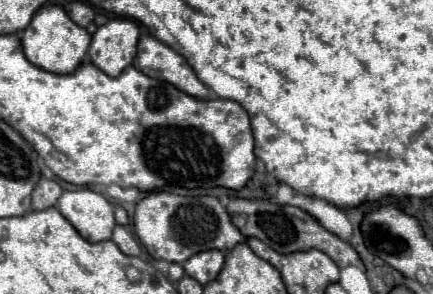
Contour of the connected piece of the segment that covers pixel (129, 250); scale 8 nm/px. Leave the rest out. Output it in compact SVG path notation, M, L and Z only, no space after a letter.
M116 225L116 227L114 227L112 241L114 241L126 255L140 255L140 253L142 253L138 241L136 241L134 235L130 233L130 229L126 229L124 225Z

